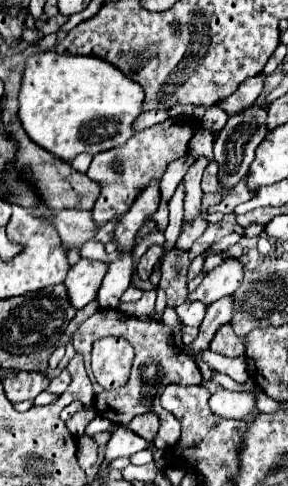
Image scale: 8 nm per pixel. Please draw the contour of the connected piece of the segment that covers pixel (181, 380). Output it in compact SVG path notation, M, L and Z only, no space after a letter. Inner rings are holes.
M99 309L95 315L91 315L85 323L79 325L79 329L73 335L73 345L75 351L83 351L85 357L85 365L89 363L89 353L91 353L91 345L95 343L95 339L107 337L107 335L117 335L127 339L133 349L135 349L135 361L133 361L133 369L131 369L131 379L125 387L115 389L115 391L105 391L101 389L97 383L93 383L93 393L95 393L95 409L97 415L117 423L117 425L127 425L133 417L141 415L141 413L155 413L161 421L159 433L155 435L155 447L157 449L165 449L165 447L173 447L179 441L181 435L181 423L161 407L159 403L159 395L163 393L163 387L167 387L167 383L177 383L177 385L201 385L203 377L197 369L195 363L191 363L191 357L185 355L177 345L175 339L171 339L171 327L157 323L157 321L139 321L137 317L129 317L123 315L117 309Z

